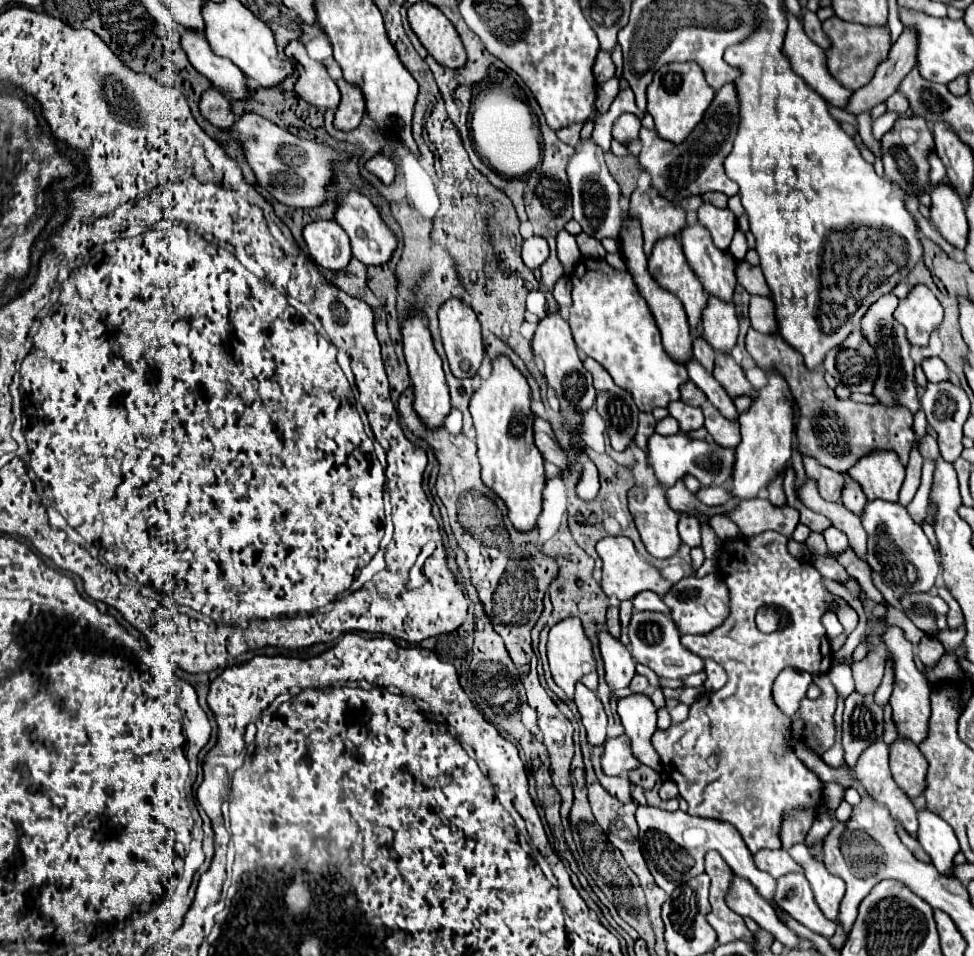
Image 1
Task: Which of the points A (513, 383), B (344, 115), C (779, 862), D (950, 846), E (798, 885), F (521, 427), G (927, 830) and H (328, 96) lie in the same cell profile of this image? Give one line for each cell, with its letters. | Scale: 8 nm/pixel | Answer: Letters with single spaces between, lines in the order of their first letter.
A F
B
C
D G
E
H

